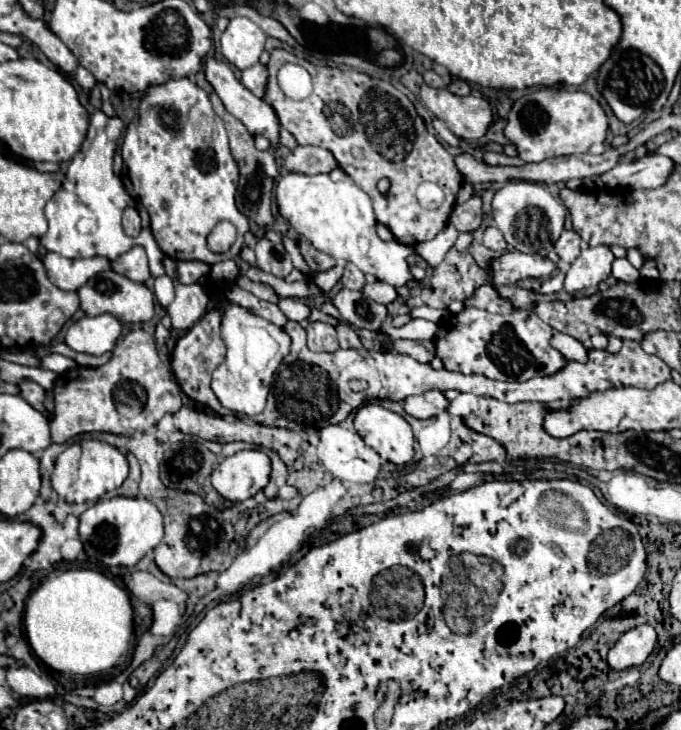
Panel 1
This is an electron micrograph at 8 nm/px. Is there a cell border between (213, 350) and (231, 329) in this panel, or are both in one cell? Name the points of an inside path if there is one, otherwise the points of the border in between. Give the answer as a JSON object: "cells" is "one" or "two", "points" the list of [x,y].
{"cells":"two","points":[[217,304],[223,310],[221,338],[225,341],[226,352],[224,363],[212,373],[211,388],[218,401],[222,404],[222,407],[228,410]]}

